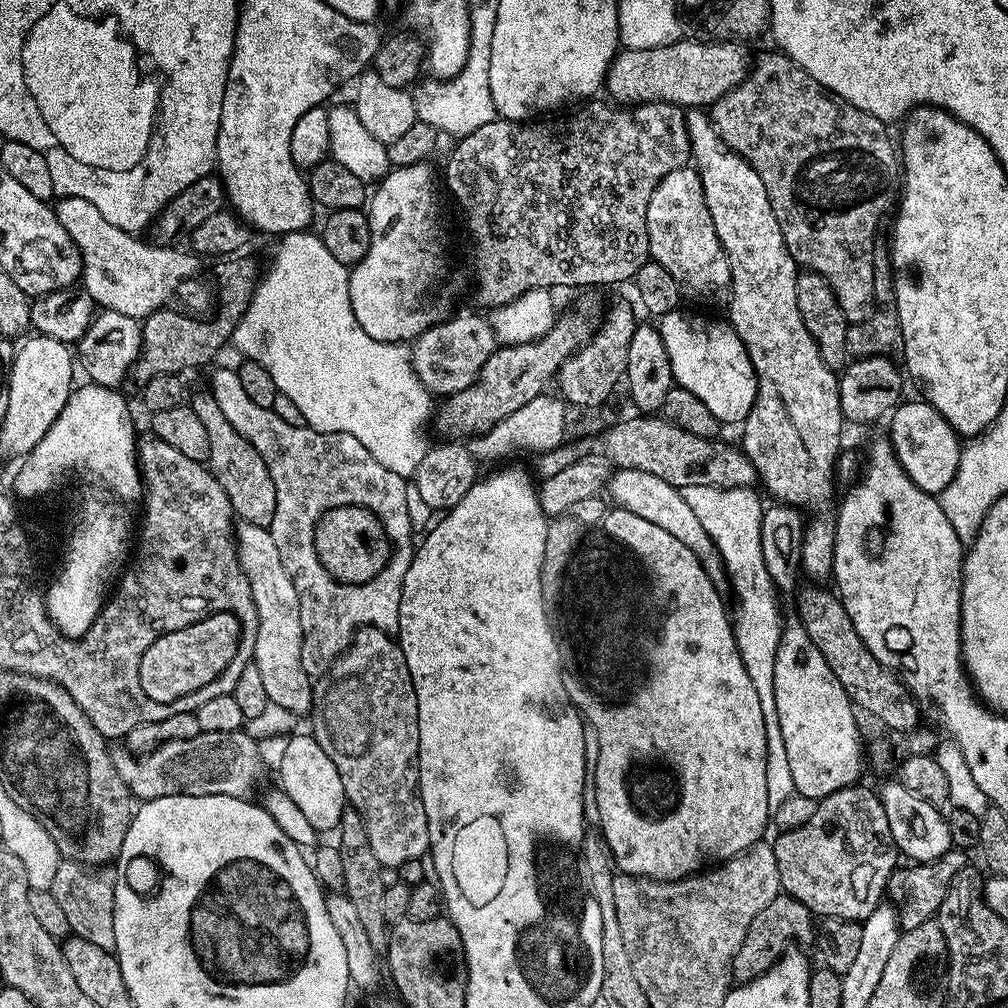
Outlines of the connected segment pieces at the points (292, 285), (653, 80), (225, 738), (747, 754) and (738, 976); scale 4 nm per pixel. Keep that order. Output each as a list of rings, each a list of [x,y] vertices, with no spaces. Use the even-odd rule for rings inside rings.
[[[312,230],[289,232],[287,236],[279,237],[277,244],[280,245],[277,246],[276,253],[272,256],[272,265],[268,268],[268,276],[261,275],[259,277],[256,293],[252,295],[250,306],[232,334],[231,347],[236,347],[241,352],[241,357],[266,366],[270,378],[274,378],[277,393],[288,396],[294,405],[298,406],[302,414],[305,415],[307,427],[313,428],[315,432],[350,434],[354,438],[358,438],[358,442],[362,442],[362,446],[366,446],[366,450],[370,450],[370,454],[374,454],[374,458],[378,458],[378,462],[382,462],[382,466],[386,466],[386,470],[394,470],[394,474],[405,478],[415,477],[418,462],[422,462],[422,458],[430,447],[427,434],[420,431],[433,419],[434,403],[432,404],[432,400],[434,401],[434,396],[414,374],[409,349],[403,343],[378,342],[374,338],[370,338],[370,334],[366,334],[366,330],[362,330],[362,326],[358,326],[358,318],[354,318],[354,310],[350,306],[349,269],[342,262],[338,262],[338,258],[334,258],[334,254],[330,254],[330,250],[326,250],[323,239],[317,233],[315,236]]]
[[[681,38],[673,42],[670,46],[658,46],[650,50],[634,50],[633,48],[627,50],[617,51],[615,58],[612,59],[612,64],[608,68],[606,77],[606,92],[608,92],[613,101],[620,106],[631,106],[634,104],[657,104],[658,102],[666,102],[667,104],[678,104],[685,110],[704,110],[716,103],[718,98],[722,98],[730,90],[734,90],[748,75],[750,71],[750,56],[744,53],[745,45],[740,42],[733,42],[730,40],[693,40],[691,38]]]
[[[247,731],[227,732],[199,732],[194,738],[178,738],[166,742],[162,746],[140,755],[133,755],[127,747],[113,747],[111,749],[112,761],[126,786],[137,801],[143,802],[162,798],[163,796],[238,796],[251,797],[260,775],[264,772],[264,760],[260,757],[261,745]]]
[[[615,506],[609,507],[604,513],[604,525],[607,527],[607,537],[611,538],[616,542],[626,542],[632,544],[633,550],[638,550],[640,552],[641,558],[643,560],[648,560],[648,565],[652,565],[652,568],[656,572],[656,577],[662,578],[662,586],[666,590],[666,594],[670,598],[672,605],[670,610],[666,614],[666,622],[659,625],[658,628],[658,639],[660,642],[660,651],[654,655],[657,657],[655,659],[655,670],[654,674],[650,674],[650,683],[644,688],[639,694],[635,695],[635,699],[632,699],[632,704],[628,704],[628,708],[600,708],[600,704],[588,704],[586,709],[586,720],[596,720],[596,728],[594,729],[594,736],[596,736],[596,748],[594,744],[594,780],[596,776],[596,812],[600,815],[600,828],[604,831],[604,840],[608,843],[608,848],[612,851],[612,857],[610,857],[611,863],[615,865],[617,869],[623,875],[626,876],[645,876],[651,880],[681,880],[683,876],[693,875],[701,870],[707,869],[709,866],[715,866],[725,860],[733,860],[740,852],[744,852],[752,844],[761,843],[762,837],[760,836],[764,832],[764,827],[770,824],[770,809],[768,803],[766,802],[766,722],[762,718],[762,706],[758,703],[758,694],[754,690],[754,686],[750,683],[750,674],[746,674],[746,666],[742,666],[742,658],[738,654],[738,646],[736,645],[736,634],[734,631],[733,621],[730,619],[730,612],[724,609],[724,600],[720,595],[722,595],[721,589],[714,586],[714,582],[702,582],[698,584],[698,580],[702,578],[707,578],[708,576],[690,576],[688,568],[696,568],[698,566],[688,566],[686,560],[693,560],[696,555],[693,554],[689,548],[682,546],[682,554],[678,554],[676,550],[668,548],[670,546],[670,540],[666,536],[666,530],[662,530],[662,526],[654,526],[654,522],[646,522],[646,518],[638,518],[638,514],[630,514],[630,510],[625,508],[618,508]]]
[[[781,894],[765,906],[750,922],[750,930],[746,930],[746,938],[742,938],[742,946],[738,946],[738,954],[734,954],[732,963],[732,979],[736,984],[745,984],[770,970],[784,953],[793,947],[795,940],[811,941],[814,936],[814,917],[812,911],[793,896]]]

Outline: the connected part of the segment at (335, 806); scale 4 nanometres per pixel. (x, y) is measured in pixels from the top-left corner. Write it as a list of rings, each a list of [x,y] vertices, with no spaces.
[[[305,734],[287,737],[288,745],[280,756],[280,784],[279,787],[302,810],[302,815],[310,821],[310,826],[316,828],[317,833],[324,834],[331,830],[339,829],[340,819],[346,807],[342,778],[338,778],[338,766],[330,762],[330,754],[318,746],[315,736]]]

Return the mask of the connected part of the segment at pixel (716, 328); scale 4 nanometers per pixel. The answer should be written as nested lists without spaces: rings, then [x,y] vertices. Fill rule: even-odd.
[[[677,310],[659,317],[658,331],[662,338],[662,348],[670,358],[670,370],[672,380],[679,387],[690,390],[690,394],[695,394],[703,402],[710,414],[720,420],[721,425],[736,424],[743,425],[744,419],[750,414],[754,406],[754,398],[758,390],[756,381],[756,371],[750,362],[750,354],[746,354],[746,346],[742,338],[732,329],[731,323],[727,319],[715,320],[712,316],[695,316],[692,312]]]

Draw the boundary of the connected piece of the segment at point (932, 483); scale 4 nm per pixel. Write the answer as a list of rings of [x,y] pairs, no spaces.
[[[923,399],[920,400],[896,405],[890,416],[892,425],[889,426],[886,436],[892,441],[892,449],[896,451],[898,462],[902,470],[906,470],[910,482],[914,482],[914,486],[922,490],[939,494],[942,490],[946,490],[946,486],[950,486],[958,470],[962,440],[956,435],[950,422],[942,418],[937,408]]]

